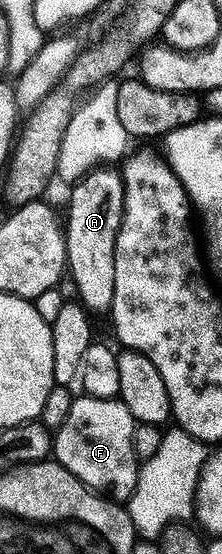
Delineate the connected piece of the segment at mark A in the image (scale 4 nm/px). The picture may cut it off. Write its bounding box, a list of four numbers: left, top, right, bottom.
[65,168,125,315]

